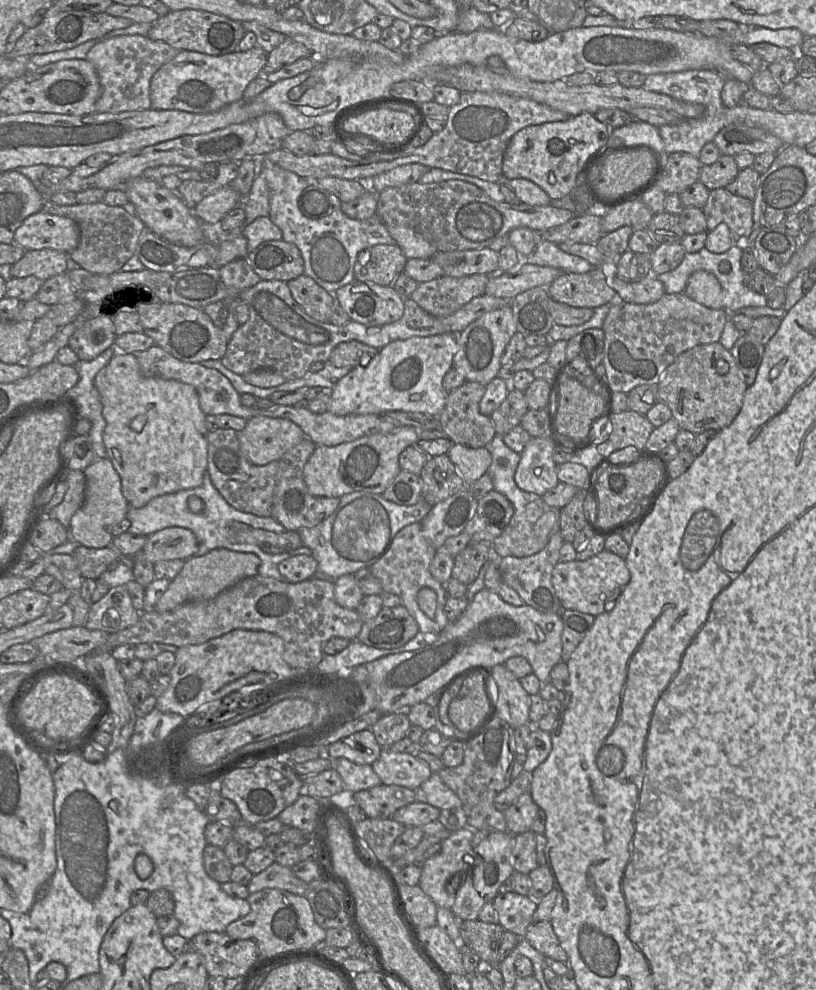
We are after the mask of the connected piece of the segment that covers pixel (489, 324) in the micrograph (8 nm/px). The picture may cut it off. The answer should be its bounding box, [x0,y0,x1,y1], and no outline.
[453,305,517,385]

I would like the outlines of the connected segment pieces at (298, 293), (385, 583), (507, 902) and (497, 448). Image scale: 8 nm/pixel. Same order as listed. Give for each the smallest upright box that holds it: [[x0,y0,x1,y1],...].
[[287,274,334,322],[368,523,449,635],[492,892,537,938],[485,433,541,511]]

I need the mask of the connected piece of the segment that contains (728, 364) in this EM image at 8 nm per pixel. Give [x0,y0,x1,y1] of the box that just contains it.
[657,342,748,435]

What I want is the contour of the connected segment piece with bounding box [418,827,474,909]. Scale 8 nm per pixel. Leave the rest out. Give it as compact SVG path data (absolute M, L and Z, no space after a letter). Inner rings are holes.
M468 827L451 832L441 843L439 852L422 863L418 886L437 907L452 908L462 880L455 878L448 883L449 880L455 874L472 870L472 866L464 862L464 856L473 850L471 845L473 836L474 831Z

